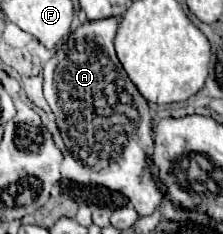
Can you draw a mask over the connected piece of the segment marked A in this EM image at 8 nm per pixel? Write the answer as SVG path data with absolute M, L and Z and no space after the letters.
M105 17L105 19L81 23L75 29L75 33L69 35L67 51L63 45L47 61L45 71L43 71L45 75L43 89L45 89L45 99L57 117L57 127L59 127L65 147L79 163L83 163L91 181L107 189L123 193L133 203L137 213L145 217L145 215L151 215L161 203L161 191L151 173L153 123L151 123L151 113L149 113L149 105L145 97L133 85L121 61L117 59L117 53L113 47L117 25L119 25L117 17Z

